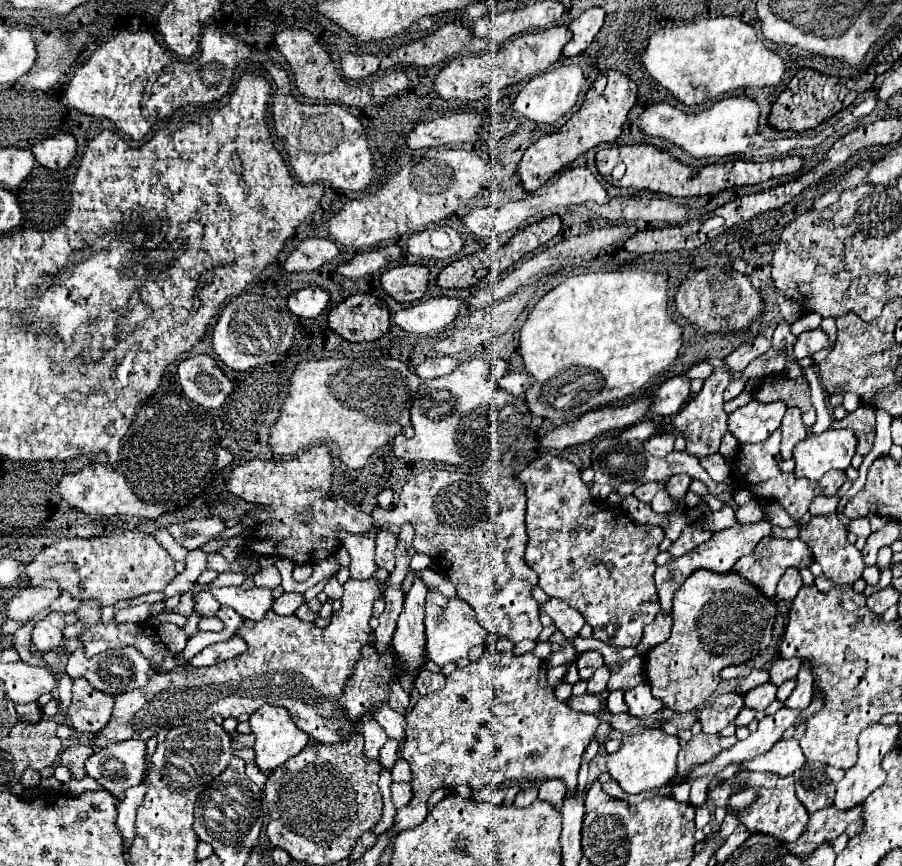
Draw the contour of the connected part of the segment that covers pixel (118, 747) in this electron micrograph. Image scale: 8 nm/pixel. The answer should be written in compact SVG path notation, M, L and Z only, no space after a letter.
M129 739L105 749L95 749L95 753L85 761L85 771L113 797L121 799L125 789L143 781L145 743L139 739Z

